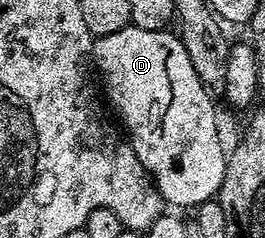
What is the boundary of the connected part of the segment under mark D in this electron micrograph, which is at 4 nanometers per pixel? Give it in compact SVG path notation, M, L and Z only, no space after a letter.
M123 27L118 33L99 36L93 42L90 59L100 70L103 98L106 103L108 98L124 122L123 130L138 161L152 176L165 204L195 209L220 191L226 147L224 151L220 144L209 88L194 73L190 53L186 53L179 34L170 32Z

